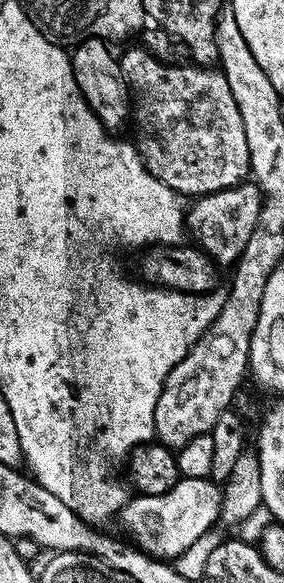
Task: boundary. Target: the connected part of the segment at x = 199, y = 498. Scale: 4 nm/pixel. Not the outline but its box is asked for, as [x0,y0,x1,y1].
[120,478,222,558]

